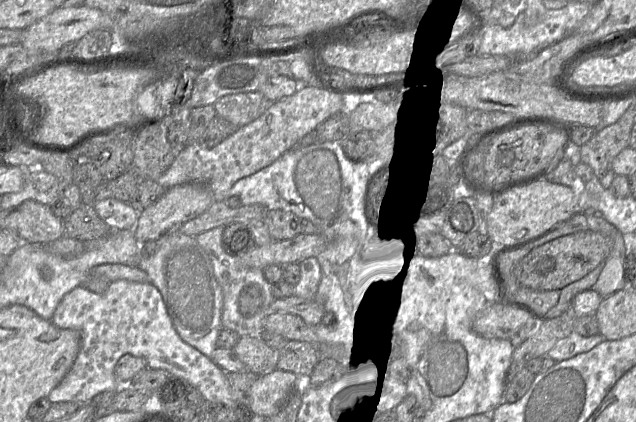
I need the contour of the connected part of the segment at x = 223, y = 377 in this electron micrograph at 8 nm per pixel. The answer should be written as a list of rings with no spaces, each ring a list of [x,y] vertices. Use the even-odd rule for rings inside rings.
[[[87,274],[84,283],[63,297],[50,321],[58,328],[73,329],[80,333],[80,348],[76,359],[66,376],[49,393],[48,399],[51,403],[86,404],[103,391],[118,391],[122,384],[117,381],[114,368],[119,358],[126,353],[144,358],[148,367],[160,368],[169,374],[185,379],[200,391],[205,400],[246,402],[246,395],[236,395],[231,389],[227,373],[223,369],[180,337],[168,314],[160,291],[151,282],[99,279]]]

